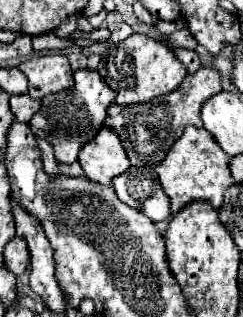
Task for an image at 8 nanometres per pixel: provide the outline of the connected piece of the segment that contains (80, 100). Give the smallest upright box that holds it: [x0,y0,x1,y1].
[30,69,116,163]

